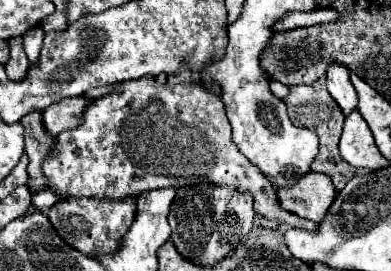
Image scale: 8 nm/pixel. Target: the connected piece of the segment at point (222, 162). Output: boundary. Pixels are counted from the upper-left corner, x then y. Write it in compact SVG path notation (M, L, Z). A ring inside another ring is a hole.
M154 76L118 82L114 92L88 102L76 128L64 130L54 138L54 146L42 162L42 172L48 180L48 190L60 200L124 200L156 188L202 182L228 186L252 194L258 216L278 220L290 228L318 230L318 224L282 208L276 188L234 148L220 96L194 80L176 86L160 84Z

